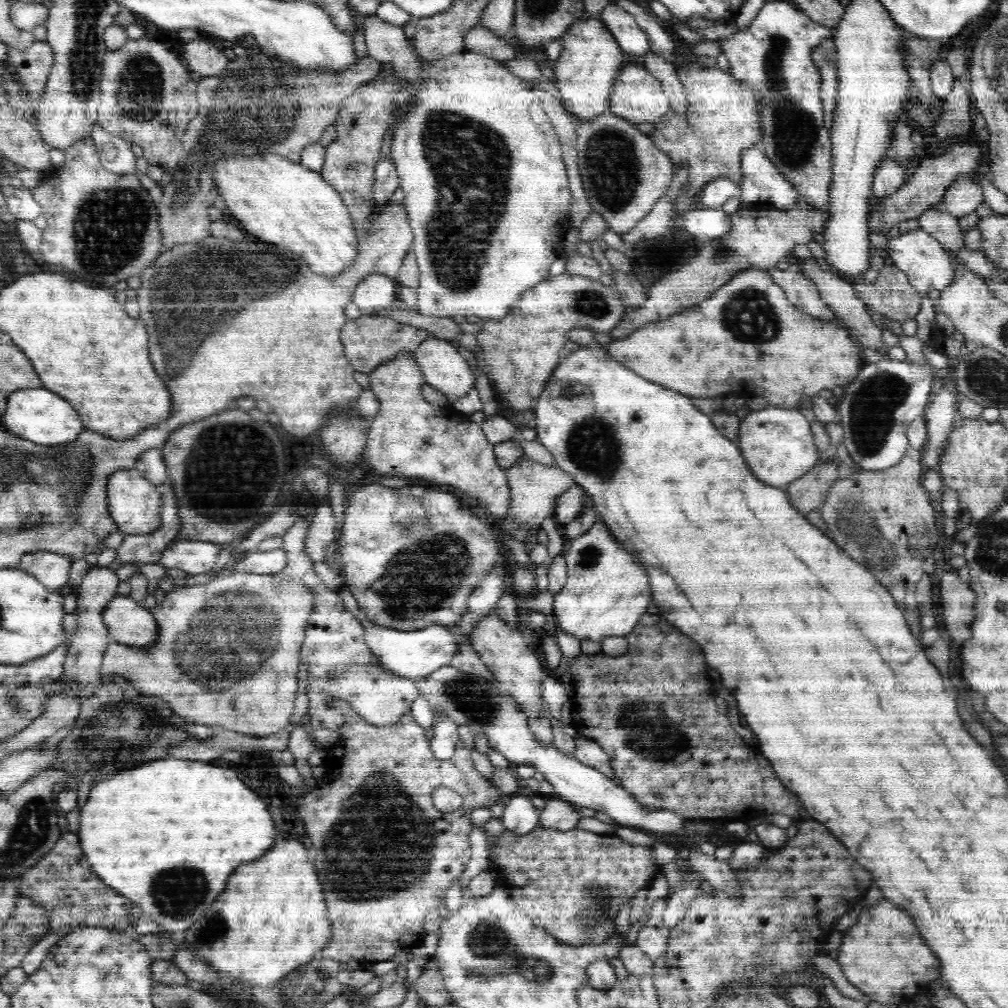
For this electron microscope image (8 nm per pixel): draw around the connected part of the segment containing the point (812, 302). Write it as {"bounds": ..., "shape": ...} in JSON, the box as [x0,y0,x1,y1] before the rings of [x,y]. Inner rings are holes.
{"bounds":[770,268,838,322],"shape":[[[774,268],[770,270],[770,275],[771,278],[784,289],[784,292],[787,294],[787,299],[792,305],[797,307],[798,311],[802,311],[804,314],[808,314],[819,320],[824,320],[825,322],[838,322],[834,312],[821,299],[821,294],[817,286],[812,280],[804,276],[804,274]]]}

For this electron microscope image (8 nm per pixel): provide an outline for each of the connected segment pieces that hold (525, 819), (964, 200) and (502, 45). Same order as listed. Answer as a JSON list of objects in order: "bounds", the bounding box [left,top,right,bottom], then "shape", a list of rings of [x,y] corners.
[{"bounds":[501,793,539,835],"shape":[[[516,793],[510,796],[501,819],[508,831],[523,835],[538,826],[539,816],[531,798],[526,793]]]},{"bounds":[942,182,984,216],"shape":[[[954,182],[944,196],[942,206],[951,216],[975,215],[977,208],[984,203],[984,190],[974,182]]]},{"bounds":[463,24,517,62],"shape":[[[476,24],[464,38],[463,48],[465,51],[476,52],[487,57],[492,57],[497,61],[508,62],[515,60],[517,50],[514,42],[506,43],[500,37],[488,32],[488,29],[481,28]]]}]

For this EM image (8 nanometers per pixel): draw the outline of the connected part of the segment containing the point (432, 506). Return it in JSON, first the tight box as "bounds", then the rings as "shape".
{"bounds":[337,483,503,630],"shape":[[[377,483],[363,484],[356,488],[352,498],[349,499],[348,506],[345,507],[344,524],[341,539],[337,542],[339,572],[344,578],[344,584],[348,586],[357,600],[357,604],[362,609],[370,621],[376,622],[380,626],[387,626],[394,630],[420,630],[430,625],[440,625],[445,628],[454,628],[462,621],[463,614],[467,611],[467,600],[474,589],[478,588],[483,578],[496,566],[503,553],[503,545],[497,533],[489,525],[480,522],[476,517],[476,512],[459,505],[458,499],[452,493],[426,490],[422,486],[406,486],[401,488],[391,488],[380,486]]]}

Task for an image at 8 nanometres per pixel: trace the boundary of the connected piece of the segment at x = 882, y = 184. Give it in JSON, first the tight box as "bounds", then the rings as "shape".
{"bounds":[873,158,908,200],"shape":[[[886,158],[881,163],[875,174],[873,187],[874,199],[882,200],[894,195],[908,180],[906,169],[898,159]]]}

